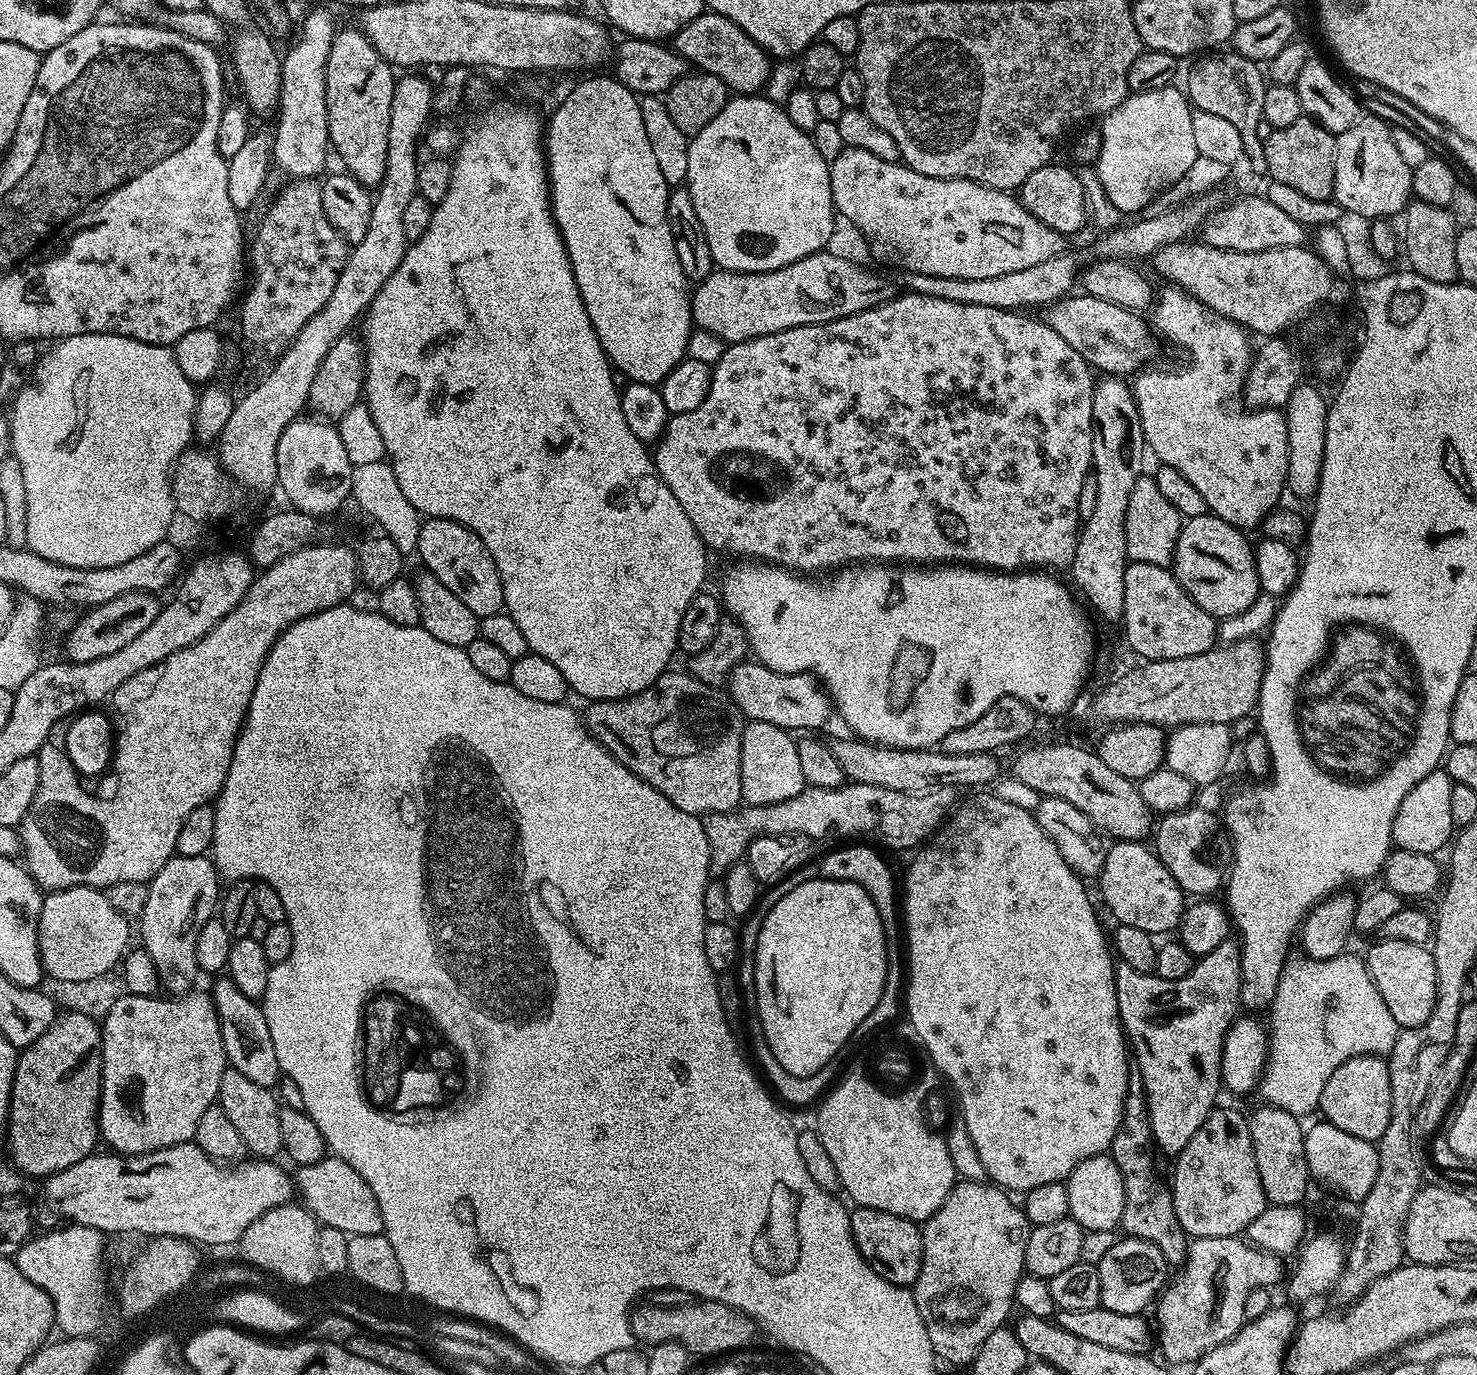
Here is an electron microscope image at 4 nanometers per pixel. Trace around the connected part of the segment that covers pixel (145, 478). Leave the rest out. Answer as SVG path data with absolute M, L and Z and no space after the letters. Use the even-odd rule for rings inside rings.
M91 332L91 333L90 333L90 334L78 334L78 335L77 335L77 336L67 336L67 338L66 338L66 339L64 339L64 340L57 340L57 341L55 341L55 343L53 343L53 344L52 344L52 345L51 345L51 347L49 347L49 348L52 348L52 349L50 349L50 350L49 350L49 352L47 352L47 351L45 351L45 352L44 352L44 353L43 353L43 355L41 355L41 357L40 357L40 359L39 359L39 360L37 360L37 362L36 362L36 366L35 366L35 368L33 368L33 369L31 369L31 372L30 372L30 379L29 379L29 380L28 380L28 381L27 381L27 383L25 383L25 385L24 385L24 387L23 387L23 388L21 388L21 389L20 389L20 391L19 391L19 392L17 392L17 393L15 393L15 396L14 396L14 399L13 399L13 400L12 400L12 401L11 401L11 404L12 404L12 403L13 403L13 404L12 404L12 412L11 412L11 411L10 411L10 452L11 452L11 455L13 455L13 456L15 456L15 458L16 458L16 459L17 459L17 460L18 460L18 463L19 463L19 465L20 465L20 467L21 467L21 470L22 470L22 483L23 483L23 485L25 485L25 486L26 486L26 542L27 542L27 549L28 549L28 551L29 551L29 552L33 552L33 553L34 553L34 554L38 554L38 555L39 555L39 556L41 556L41 557L42 557L42 558L46 558L46 559L47 559L47 560L49 560L49 561L50 561L50 562L58 562L58 563L59 563L59 564L65 564L65 565L66 565L66 566L70 566L70 567L71 567L71 568L105 568L105 567L106 567L106 566L118 566L118 565L119 565L119 564L121 564L121 563L122 563L122 562L130 562L130 558L138 558L138 554L146 554L146 550L150 550L150 546L154 546L154 545L155 545L155 544L158 544L158 543L161 543L161 541L163 541L163 540L164 540L164 539L165 539L165 537L167 537L167 536L164 536L164 535L166 535L166 534L167 534L167 532L168 532L168 508L169 508L169 512L170 512L170 505L171 505L171 504L172 504L172 477L171 477L171 475L172 475L172 469L173 469L173 468L175 468L175 467L176 467L176 459L177 459L177 458L179 458L179 456L181 456L181 455L182 455L182 453L184 453L184 452L187 452L187 451L189 451L189 448L190 448L190 444L188 444L188 439L189 439L189 440L190 440L190 441L191 441L191 440L192 440L192 439L193 439L193 436L194 436L194 410L195 410L195 409L196 409L196 398L197 398L197 395L198 395L198 388L197 388L197 385L196 385L196 384L195 384L195 383L194 383L194 382L193 382L193 381L192 381L192 380L190 380L190 379L188 379L188 378L186 378L186 376L185 376L185 375L184 375L184 374L182 374L182 368L181 368L181 367L180 367L180 366L178 366L178 362L177 362L177 361L176 361L176 354L175 354L175 351L173 351L173 349L172 349L172 348L171 348L171 347L168 347L168 346L165 346L165 345L163 345L163 344L151 344L151 343L150 343L150 342L138 342L138 341L137 341L137 340L135 340L135 339L134 339L134 338L126 338L126 337L125 337L125 336L119 336L119 335L118 335L118 334L98 334L98 333L97 333L97 332Z

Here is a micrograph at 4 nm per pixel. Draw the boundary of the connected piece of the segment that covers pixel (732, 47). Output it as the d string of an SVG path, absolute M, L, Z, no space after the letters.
M705 10L700 13L698 18L686 22L686 26L682 26L682 30L676 33L674 37L674 47L679 52L681 58L687 60L693 69L709 72L718 78L722 78L722 82L726 82L726 86L733 93L759 93L763 89L764 83L768 80L770 71L770 57L768 53L765 52L762 46L758 46L758 42L754 42L754 38L750 38L750 34L746 34L746 30L742 30L742 26L730 22L730 18L726 18L717 12Z

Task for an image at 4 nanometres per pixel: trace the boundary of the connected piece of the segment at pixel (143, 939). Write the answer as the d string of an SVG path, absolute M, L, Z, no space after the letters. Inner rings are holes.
M174 855L168 859L166 866L162 866L162 870L158 870L158 874L154 874L154 878L147 883L148 893L146 894L146 906L142 906L142 914L138 917L138 924L140 924L140 940L139 943L150 954L150 962L154 962L156 973L160 979L160 988L168 994L183 994L193 991L196 976L200 972L198 957L195 954L195 944L198 942L199 931L206 926L206 922L213 919L214 913L218 908L218 901L222 896L222 877L216 870L216 865L212 863L207 855L202 856L177 856Z

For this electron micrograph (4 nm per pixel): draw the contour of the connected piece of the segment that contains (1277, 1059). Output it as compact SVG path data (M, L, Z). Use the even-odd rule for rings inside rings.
M1300 954L1289 959L1282 970L1276 996L1270 1005L1272 1024L1268 1034L1268 1065L1260 1076L1258 1096L1265 1105L1281 1108L1298 1118L1305 1118L1320 1107L1320 1095L1334 1070L1352 1056L1387 1057L1392 1051L1398 1025L1390 1014L1374 978L1370 978L1367 963L1356 956L1341 954L1325 960L1310 960Z

